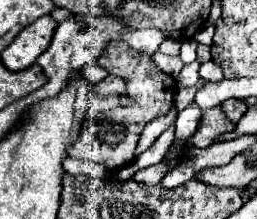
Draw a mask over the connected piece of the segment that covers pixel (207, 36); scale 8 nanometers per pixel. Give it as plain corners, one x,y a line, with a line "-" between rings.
207,21
206,23
209,24
196,33
195,39
202,44
211,45
216,28
214,24
210,24
211,22

